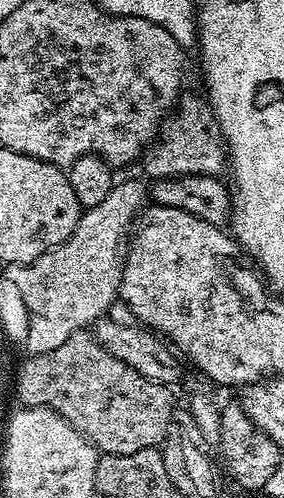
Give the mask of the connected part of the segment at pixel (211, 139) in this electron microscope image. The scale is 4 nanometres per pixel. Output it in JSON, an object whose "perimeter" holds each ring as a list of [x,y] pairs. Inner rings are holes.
{"perimeter":[[[181,95],[178,107],[165,119],[158,129],[156,149],[147,157],[148,172],[152,178],[169,176],[219,177],[226,168],[224,136],[212,113],[212,106],[203,95]]]}

